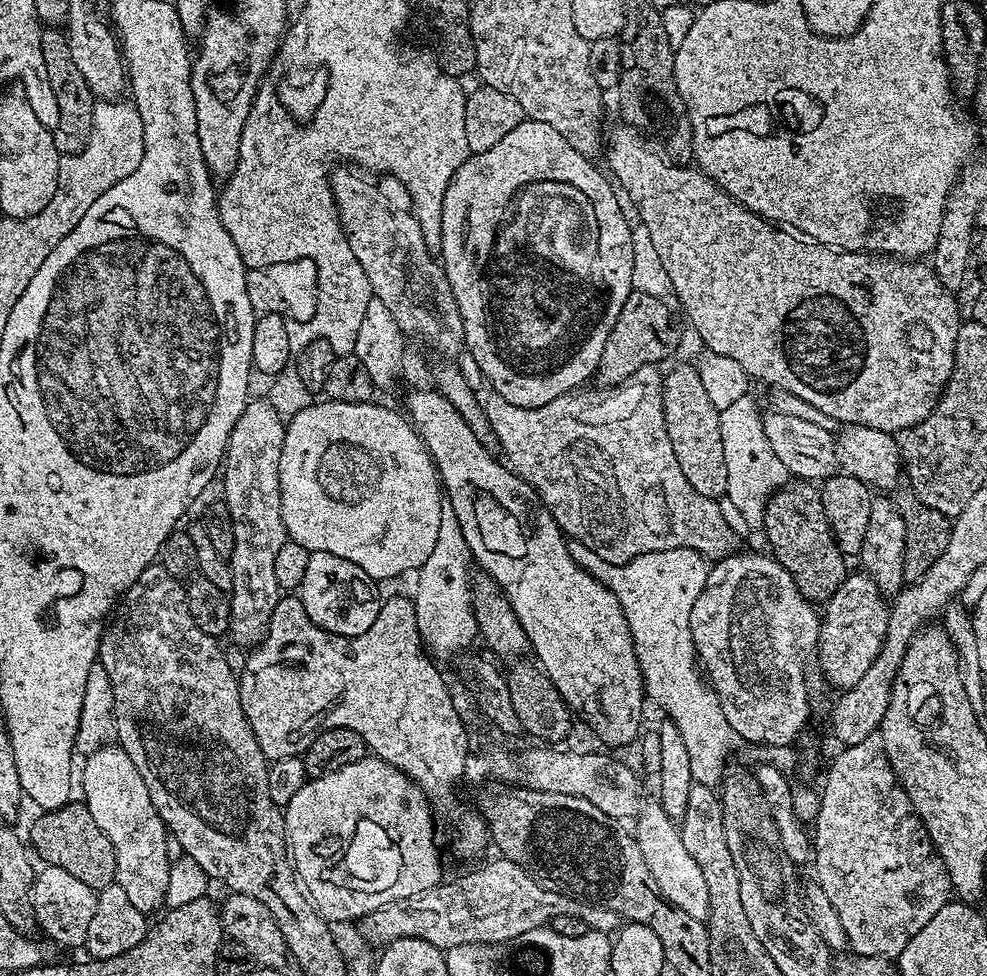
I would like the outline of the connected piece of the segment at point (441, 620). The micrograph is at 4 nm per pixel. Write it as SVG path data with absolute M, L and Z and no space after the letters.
M442 499L442 522L438 525L438 538L434 542L434 550L430 550L430 558L415 573L416 621L420 638L429 653L437 657L448 656L451 652L460 652L472 643L477 643L478 629L476 616L472 613L472 585L468 576L470 557L466 538L462 538L462 526L458 526L458 517L454 514L454 506Z

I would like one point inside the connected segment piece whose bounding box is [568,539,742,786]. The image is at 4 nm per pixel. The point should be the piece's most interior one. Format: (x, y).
(657, 591)

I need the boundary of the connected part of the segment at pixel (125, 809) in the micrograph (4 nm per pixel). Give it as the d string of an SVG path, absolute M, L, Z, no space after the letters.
M105 746L84 760L84 796L82 803L90 810L90 818L98 822L98 830L110 838L116 859L116 882L126 890L130 903L138 910L151 914L155 908L166 904L166 886L170 882L170 866L166 854L166 842L170 835L165 828L154 802L150 802L150 790L138 774L138 766L118 746Z

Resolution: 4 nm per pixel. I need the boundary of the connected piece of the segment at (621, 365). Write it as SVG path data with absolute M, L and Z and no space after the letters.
M633 290L622 306L622 314L618 314L618 322L614 322L606 338L606 346L602 346L602 358L596 367L595 383L605 384L605 389L608 390L615 389L628 380L634 370L647 364L659 365L660 360L679 350L680 328L672 317L672 308L668 303L665 297Z

